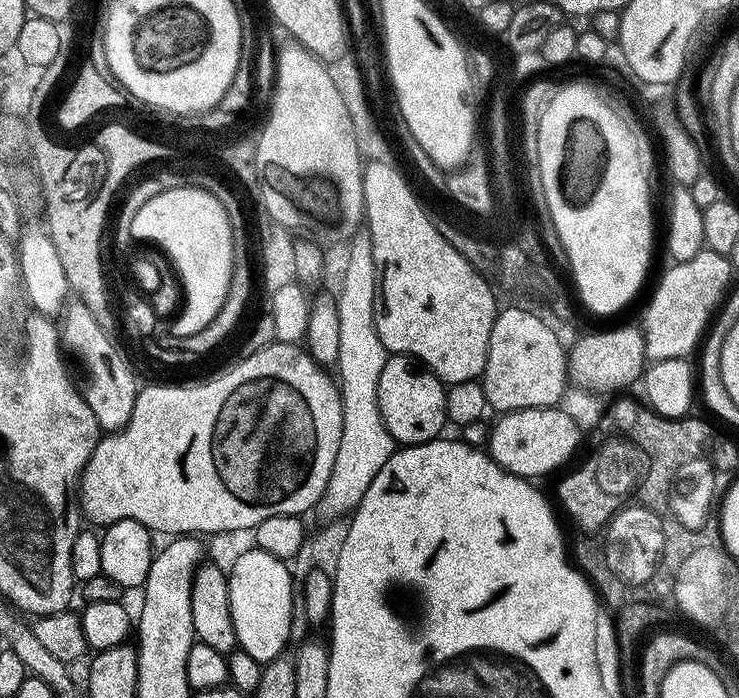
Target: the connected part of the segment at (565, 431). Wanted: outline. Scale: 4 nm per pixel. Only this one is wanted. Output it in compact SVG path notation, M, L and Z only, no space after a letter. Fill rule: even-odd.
M560 406L523 408L505 412L499 419L496 425L491 425L486 451L497 464L515 476L536 478L532 476L544 476L555 468L563 469L569 463L567 460L575 454L582 438L580 428Z

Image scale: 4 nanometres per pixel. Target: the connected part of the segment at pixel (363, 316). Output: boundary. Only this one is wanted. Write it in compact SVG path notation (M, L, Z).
M361 230L356 233L355 236L351 237L350 243L352 244L348 248L348 265L344 268L344 281L340 284L340 300L335 301L335 306L338 314L341 318L341 342L339 343L338 354L340 355L339 360L334 365L335 371L340 371L338 375L338 387L340 390L340 401L342 402L342 442L338 442L338 454L334 458L334 470L330 470L330 482L326 482L326 490L322 494L320 503L318 505L318 512L321 512L325 521L339 521L341 518L347 517L349 514L356 511L361 504L364 503L366 497L369 495L368 492L372 488L372 483L376 480L376 475L387 466L388 463L393 463L394 457L398 452L398 445L390 434L390 430L386 430L386 426L382 422L382 414L378 410L378 378L382 376L382 366L386 366L388 357L390 355L387 348L384 347L382 338L378 338L378 330L376 329L376 323L374 322L374 306L376 305L376 267L374 266L374 254L372 253L372 239L367 230Z

